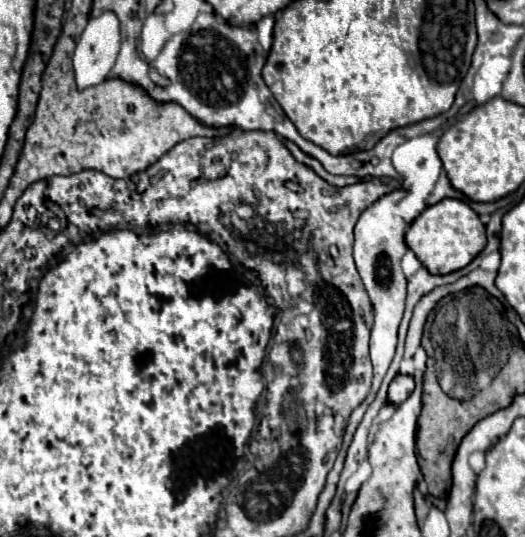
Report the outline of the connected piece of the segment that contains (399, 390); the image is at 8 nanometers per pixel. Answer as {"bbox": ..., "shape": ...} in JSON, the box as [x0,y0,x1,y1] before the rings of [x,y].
{"bbox":[389,374,415,404],"shape":[[[397,374],[393,378],[393,382],[389,384],[389,402],[391,404],[401,404],[407,400],[407,396],[413,392],[415,388],[415,380],[413,376],[407,374]]]}

